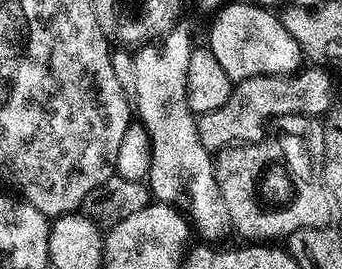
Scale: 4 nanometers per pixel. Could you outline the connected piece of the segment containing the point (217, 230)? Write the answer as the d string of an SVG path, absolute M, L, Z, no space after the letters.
M175 23L170 31L161 37L162 45L159 48L154 42L150 42L133 53L133 99L136 101L137 119L146 128L150 139L151 166L148 187L153 199L185 210L197 231L199 228L208 239L218 240L226 231L231 231L232 225L228 206L224 206L224 198L220 194L220 186L214 173L215 157L206 149L204 142L200 142L196 113L188 106L188 58L192 58L196 40L190 37L189 26L182 23Z

